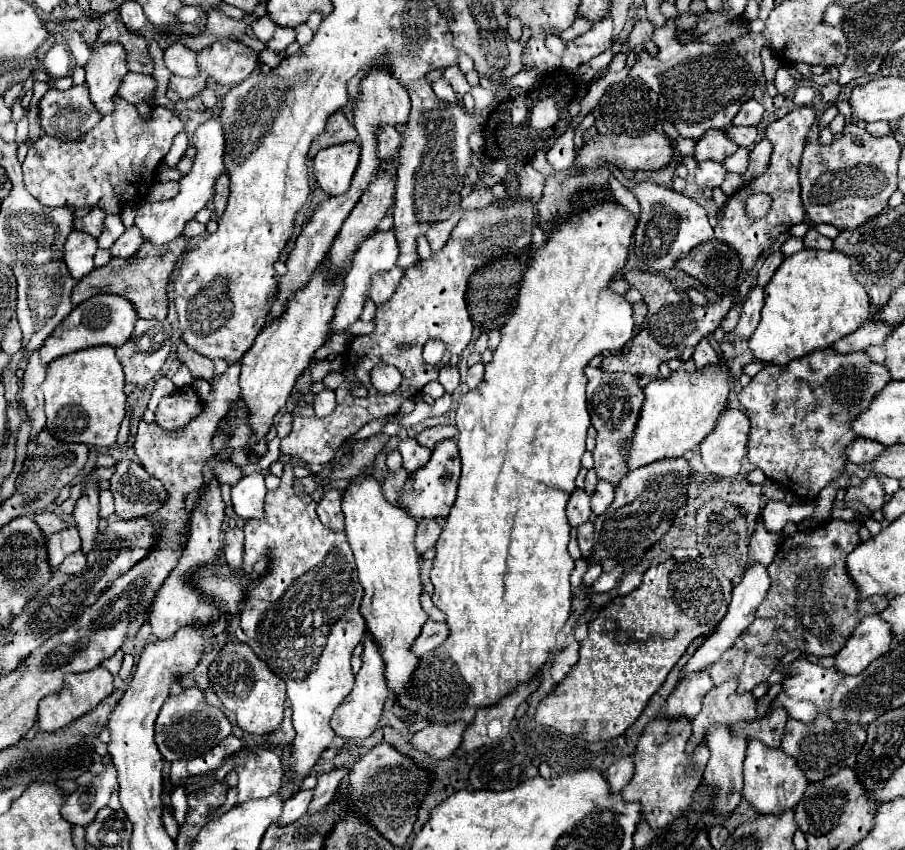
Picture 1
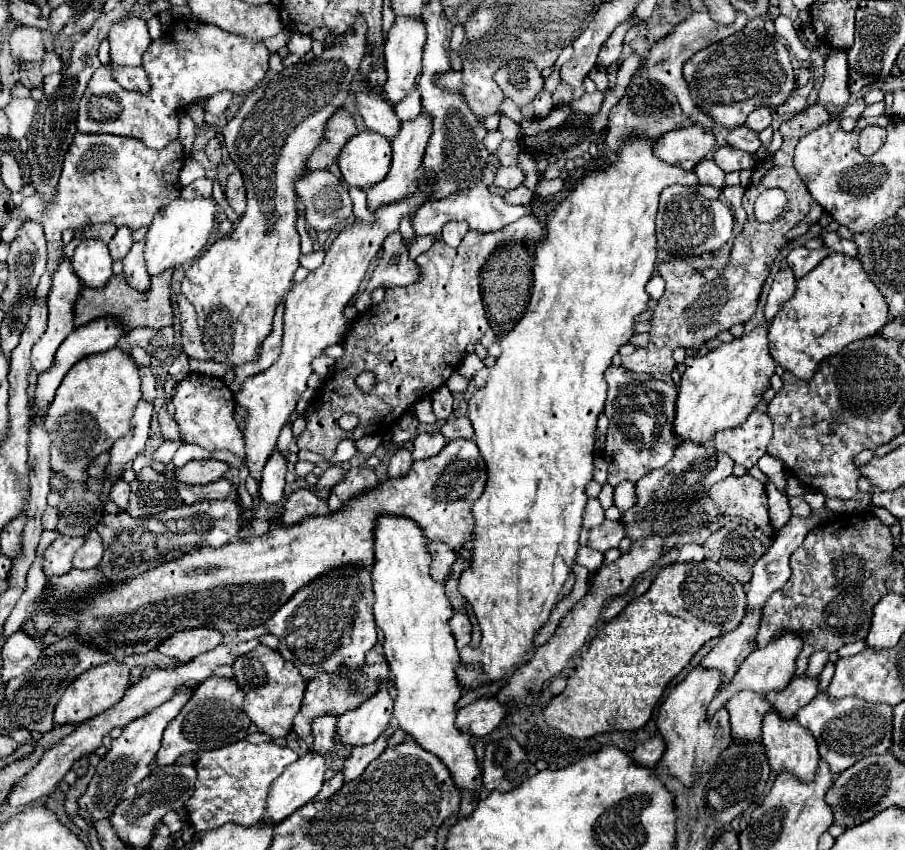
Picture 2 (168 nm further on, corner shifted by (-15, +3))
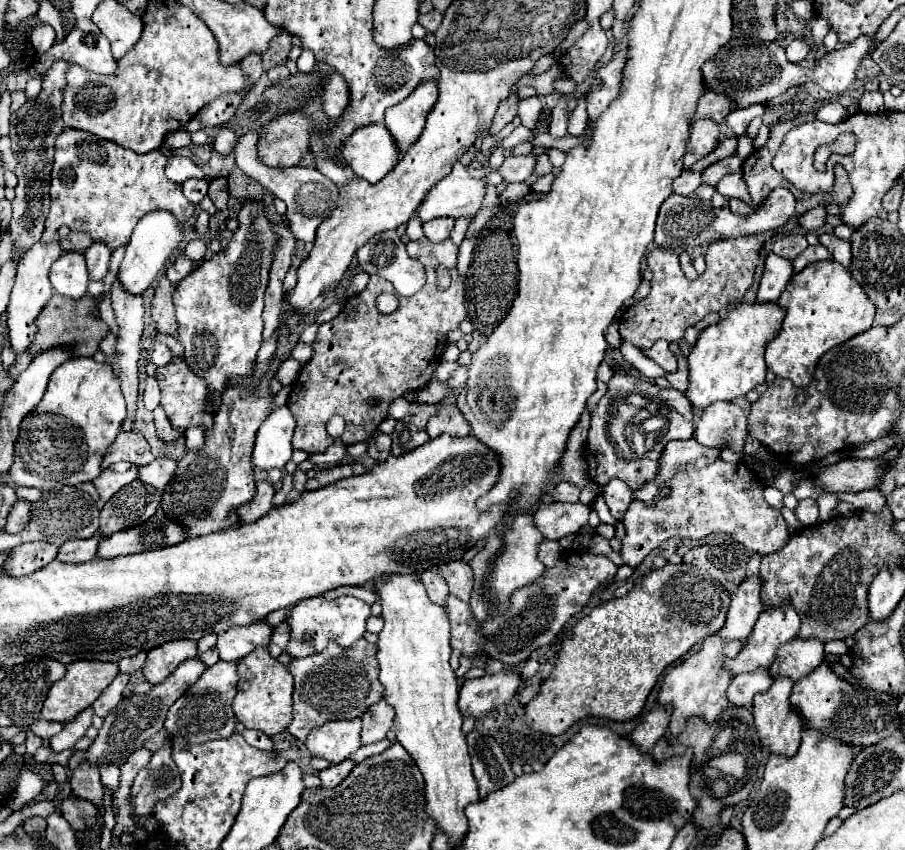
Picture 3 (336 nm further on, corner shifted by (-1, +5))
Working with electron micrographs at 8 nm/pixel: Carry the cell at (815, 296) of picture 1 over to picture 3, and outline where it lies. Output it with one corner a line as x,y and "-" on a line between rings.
821,260
797,272
777,304
785,310
785,318
775,338
765,346
765,362
775,376
789,378
799,388
811,382
819,358
829,348
869,330
875,318
873,302
865,296
865,290
853,280
849,270
835,260

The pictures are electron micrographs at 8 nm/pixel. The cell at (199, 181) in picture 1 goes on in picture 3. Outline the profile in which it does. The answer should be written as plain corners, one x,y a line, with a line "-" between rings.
149,212
145,218
137,222
137,228
131,234
131,240
127,244
125,258
119,266
119,280
125,290
131,294
143,294
151,282
157,278
157,274
163,270
163,266
169,262
169,258
177,256
181,250
181,244
185,240
185,226
175,220
171,212

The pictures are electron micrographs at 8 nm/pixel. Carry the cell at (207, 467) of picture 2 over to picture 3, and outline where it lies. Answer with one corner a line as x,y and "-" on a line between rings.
157,458
155,462
141,466
139,470
139,478
153,486
153,488
165,488
165,484
169,484
169,480
173,480
173,472
177,470
177,460
171,458

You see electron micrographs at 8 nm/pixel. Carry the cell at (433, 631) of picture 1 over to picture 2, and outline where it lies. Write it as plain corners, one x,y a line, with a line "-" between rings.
455,612
451,618
451,630
455,630
455,638
457,638
457,648
465,648
471,642
471,632
473,632
473,624
469,620
467,612

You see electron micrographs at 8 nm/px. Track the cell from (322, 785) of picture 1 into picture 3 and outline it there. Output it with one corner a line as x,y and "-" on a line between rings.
385,700
369,706
365,714
361,716
363,720
363,732
361,732
361,744
375,744
385,740
385,734
391,730
391,720
393,720
393,708
385,704

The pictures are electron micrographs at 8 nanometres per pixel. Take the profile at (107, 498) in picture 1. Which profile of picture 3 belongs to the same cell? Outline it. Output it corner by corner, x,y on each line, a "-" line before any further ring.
132,465
127,472
123,472
123,474
117,474
117,472
113,472
113,470
103,470
95,480
93,480
93,484
95,484
95,488
97,488
97,492
99,492
99,496
103,498
103,500
109,500
121,486
125,486
125,484
129,484
131,480
135,480
137,478
137,474
140,466

